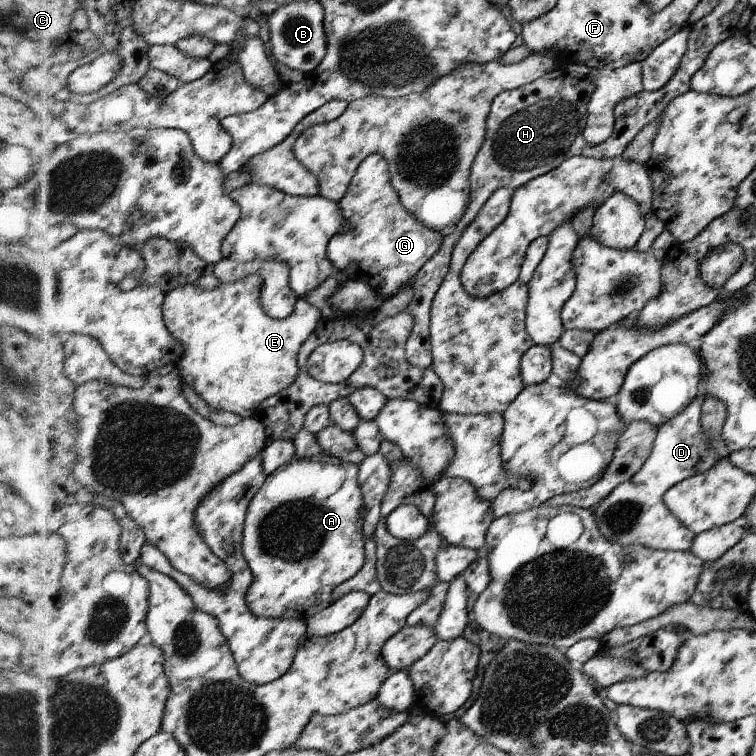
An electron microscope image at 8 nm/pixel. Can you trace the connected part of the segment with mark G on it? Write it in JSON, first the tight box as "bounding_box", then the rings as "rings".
{"bounding_box":[330,154,444,300],"rings":[[[370,154],[362,160],[349,183],[347,195],[338,204],[343,209],[344,220],[348,222],[350,230],[340,232],[335,237],[330,248],[331,263],[339,271],[345,272],[348,278],[371,284],[376,293],[390,300],[406,286],[406,282],[414,281],[424,264],[440,250],[444,233],[424,226],[404,208],[392,186],[388,162],[381,154]]]}

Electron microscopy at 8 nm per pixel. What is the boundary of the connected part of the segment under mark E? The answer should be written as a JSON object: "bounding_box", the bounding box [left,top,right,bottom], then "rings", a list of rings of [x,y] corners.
{"bounding_box":[164,274,323,419],"rings":[[[260,274],[216,290],[186,284],[167,294],[164,303],[167,327],[184,348],[178,366],[186,384],[213,409],[229,410],[244,419],[257,418],[266,400],[294,384],[302,368],[299,348],[323,320],[320,310],[301,298],[287,319],[272,318],[264,310],[264,287]]]}

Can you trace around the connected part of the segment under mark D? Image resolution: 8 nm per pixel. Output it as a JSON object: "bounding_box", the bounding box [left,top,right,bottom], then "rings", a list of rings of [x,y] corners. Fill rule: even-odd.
{"bounding_box":[593,395,720,551],"rings":[[[705,395],[696,396],[678,416],[665,422],[658,430],[655,447],[651,448],[652,456],[640,472],[626,483],[619,484],[602,503],[593,508],[600,532],[608,542],[622,546],[642,544],[661,551],[690,551],[695,534],[678,520],[664,504],[664,494],[675,484],[696,474],[710,470],[720,456],[710,448],[710,435],[702,430],[702,404]]]}

